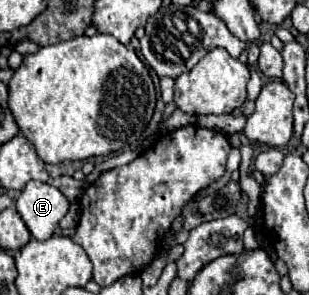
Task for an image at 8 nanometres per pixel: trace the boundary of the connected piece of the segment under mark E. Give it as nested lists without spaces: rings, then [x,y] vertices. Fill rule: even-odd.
[[[31,181],[17,199],[17,211],[37,241],[49,239],[69,211],[67,197],[53,185]]]

